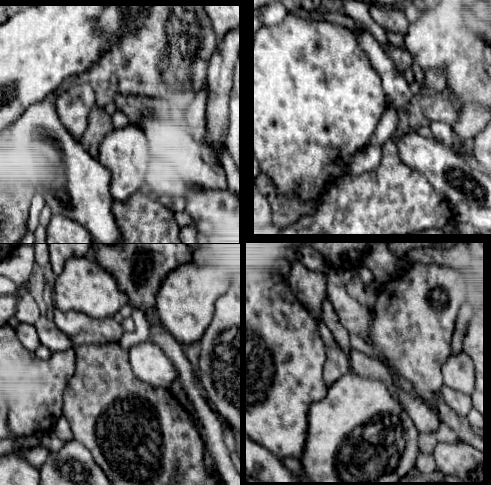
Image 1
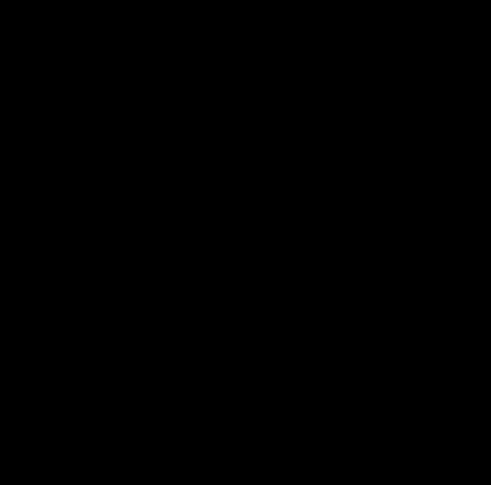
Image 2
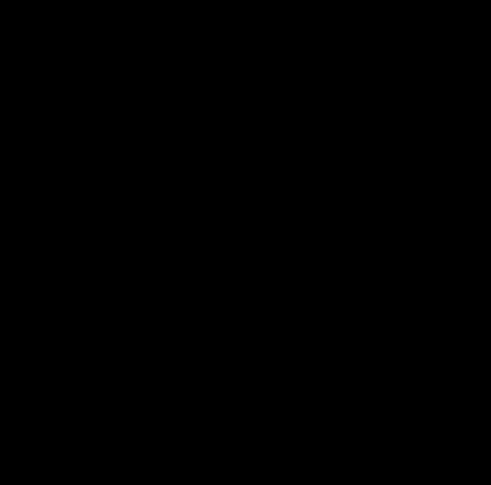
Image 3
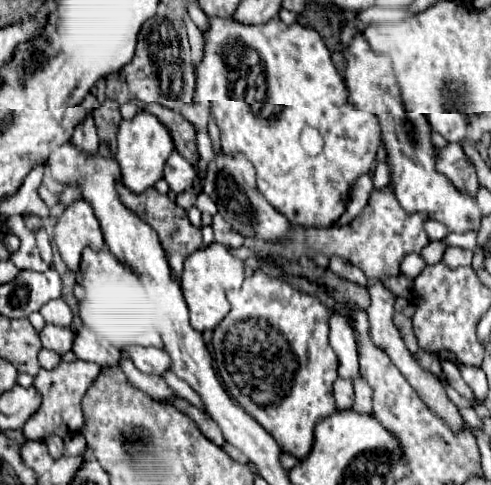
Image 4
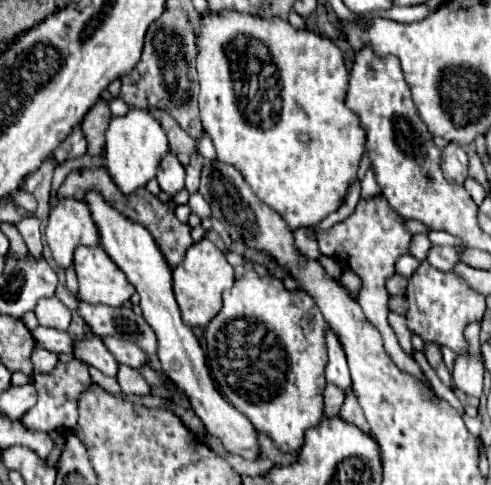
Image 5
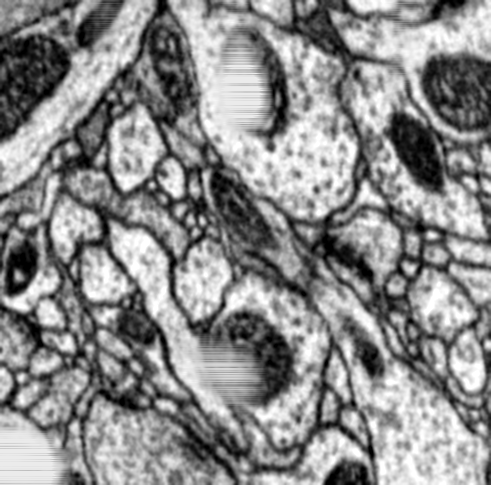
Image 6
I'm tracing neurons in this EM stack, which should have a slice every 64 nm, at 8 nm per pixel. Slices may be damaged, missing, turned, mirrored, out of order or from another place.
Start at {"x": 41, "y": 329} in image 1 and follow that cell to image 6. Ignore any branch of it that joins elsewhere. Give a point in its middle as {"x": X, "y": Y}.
{"x": 114, "y": 371}

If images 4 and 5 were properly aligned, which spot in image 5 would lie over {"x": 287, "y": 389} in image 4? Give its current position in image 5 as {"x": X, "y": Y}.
{"x": 278, "y": 388}

